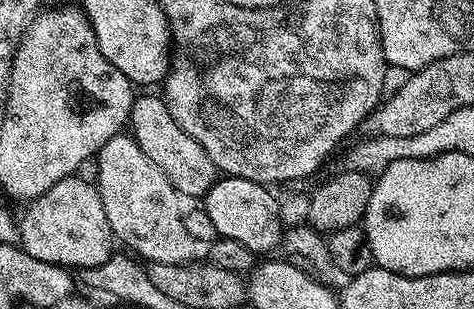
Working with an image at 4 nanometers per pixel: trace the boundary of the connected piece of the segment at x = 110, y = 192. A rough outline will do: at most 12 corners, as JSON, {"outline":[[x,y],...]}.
{"outline":[[117,135],[98,150],[110,232],[146,263],[184,263],[199,242],[180,194]]}

